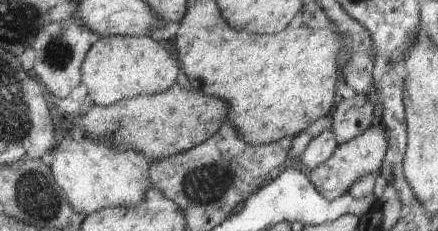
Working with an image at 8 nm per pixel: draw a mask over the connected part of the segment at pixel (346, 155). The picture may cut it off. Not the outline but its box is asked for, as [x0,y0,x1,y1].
[310,126,388,200]

